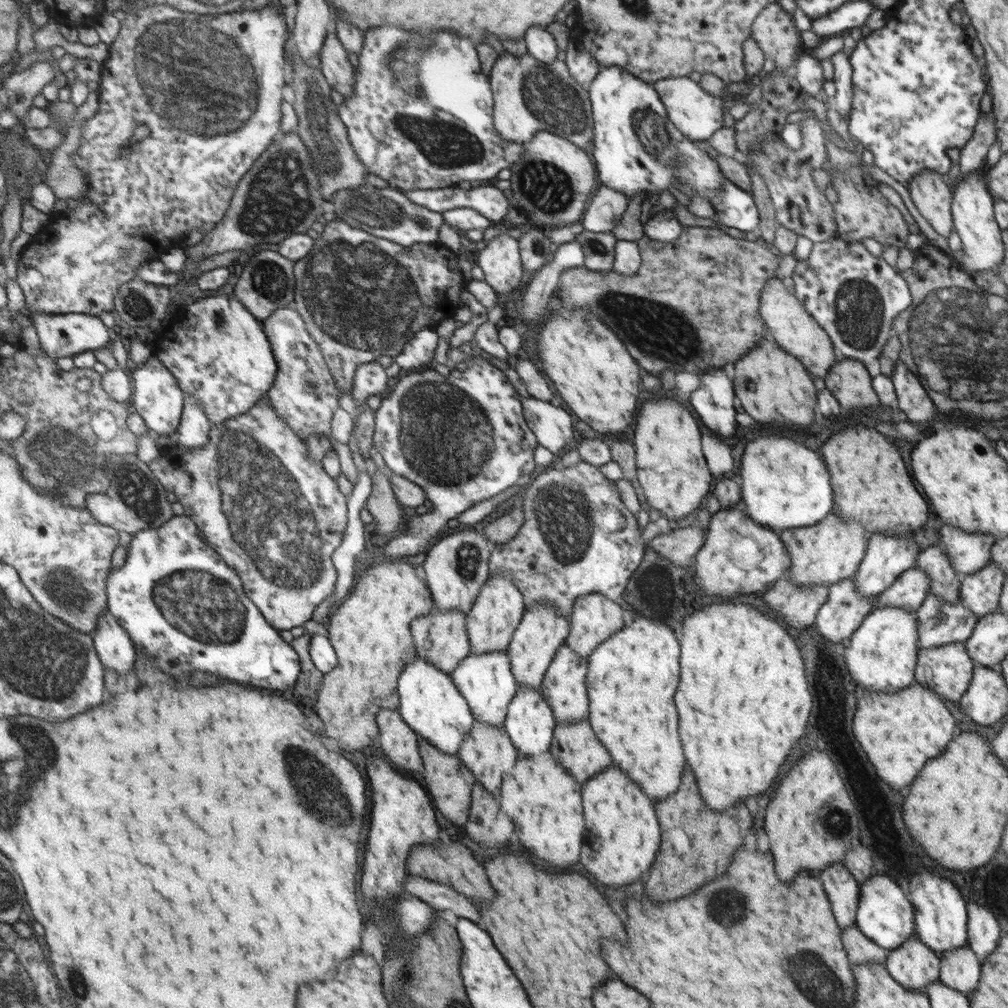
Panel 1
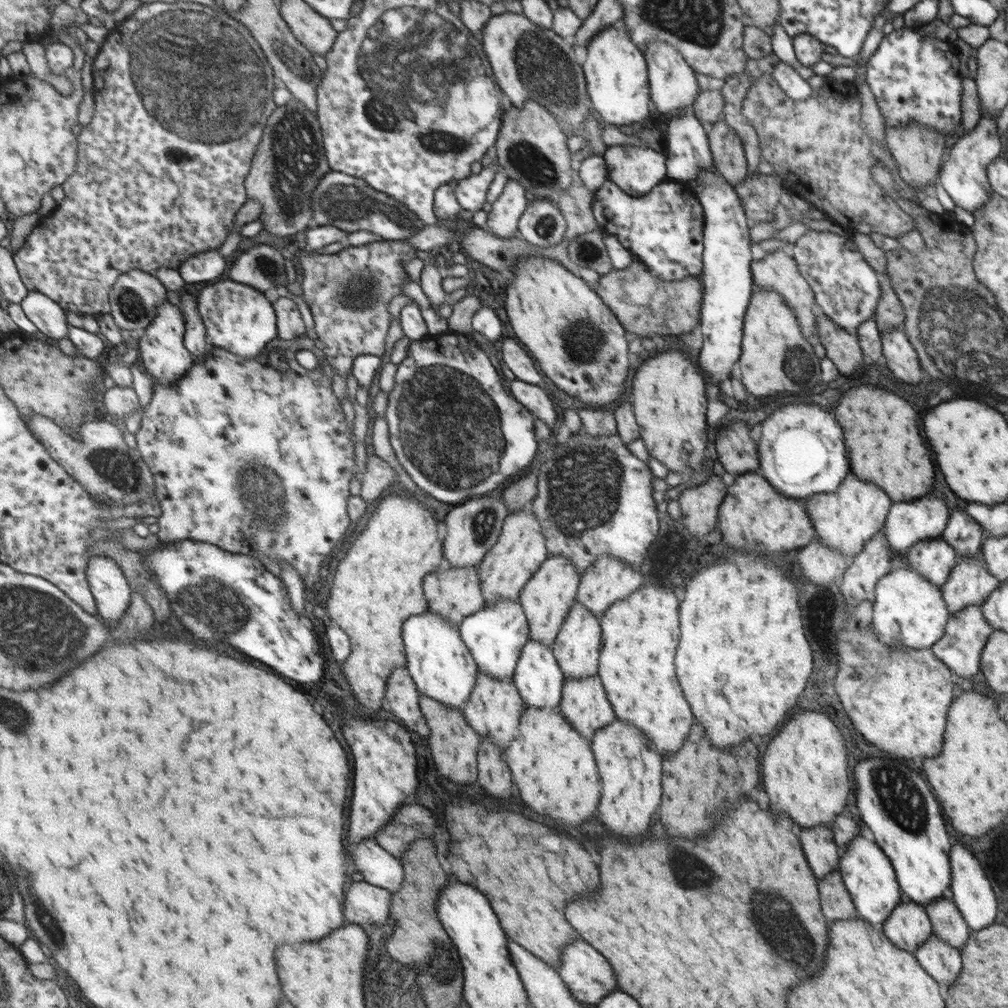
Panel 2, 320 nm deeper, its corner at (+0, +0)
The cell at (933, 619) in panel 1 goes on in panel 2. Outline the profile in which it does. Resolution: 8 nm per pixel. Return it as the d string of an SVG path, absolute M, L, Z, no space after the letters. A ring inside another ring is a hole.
M964 556L957 558L940 591L948 611L956 613L967 605L981 606L990 592L999 586L1001 582L988 571L981 556Z

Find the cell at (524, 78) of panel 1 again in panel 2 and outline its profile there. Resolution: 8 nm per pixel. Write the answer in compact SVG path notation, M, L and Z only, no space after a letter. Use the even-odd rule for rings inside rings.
M511 12L490 15L481 31L482 49L488 58L497 88L504 92L510 103L521 108L528 100L543 105L555 120L569 125L574 131L582 125L582 120L589 114L589 100L585 94L586 80L581 76L581 68L575 62L575 55L568 42L553 32L530 21L523 14ZM535 74L547 74L551 78L551 86L543 88L543 80L535 80ZM553 90L557 94L553 94Z

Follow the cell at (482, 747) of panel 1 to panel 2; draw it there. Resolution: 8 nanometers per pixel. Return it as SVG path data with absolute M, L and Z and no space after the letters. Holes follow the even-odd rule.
M478 670L473 688L461 709L464 719L479 732L480 738L490 738L501 749L507 748L507 744L516 737L518 720L524 706L512 676L496 679Z

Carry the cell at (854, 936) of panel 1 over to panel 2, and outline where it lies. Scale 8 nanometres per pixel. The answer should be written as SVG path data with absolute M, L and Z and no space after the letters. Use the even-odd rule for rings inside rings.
M837 871L818 882L819 900L823 900L823 916L827 920L847 920L858 918L846 887Z

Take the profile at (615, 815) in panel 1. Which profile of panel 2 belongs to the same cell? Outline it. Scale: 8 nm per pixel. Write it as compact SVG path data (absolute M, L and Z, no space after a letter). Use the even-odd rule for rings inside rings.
M613 720L591 737L591 748L599 756L599 772L603 772L603 800L599 800L599 820L617 836L639 836L661 800L661 758L645 736L631 724Z

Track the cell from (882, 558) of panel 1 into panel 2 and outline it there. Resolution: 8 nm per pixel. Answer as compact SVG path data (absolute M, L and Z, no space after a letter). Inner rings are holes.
M923 496L923 498L913 499L913 502L895 502L890 514L886 515L886 527L884 528L885 538L890 544L892 559L896 555L905 555L906 550L920 540L939 538L945 522L948 522L947 508L943 500Z

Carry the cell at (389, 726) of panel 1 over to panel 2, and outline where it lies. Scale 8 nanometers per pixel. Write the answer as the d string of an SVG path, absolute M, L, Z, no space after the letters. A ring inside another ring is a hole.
M405 667L396 668L388 680L386 699L390 710L401 720L401 724L409 730L413 730L419 736L427 737L430 734L428 724L417 706L417 688L410 673Z

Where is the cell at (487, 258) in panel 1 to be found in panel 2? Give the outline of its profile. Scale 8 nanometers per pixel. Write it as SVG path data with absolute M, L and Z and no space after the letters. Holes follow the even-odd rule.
M507 179L502 192L497 196L487 213L485 224L495 236L510 238L518 230L518 220L525 210L525 190L516 180Z

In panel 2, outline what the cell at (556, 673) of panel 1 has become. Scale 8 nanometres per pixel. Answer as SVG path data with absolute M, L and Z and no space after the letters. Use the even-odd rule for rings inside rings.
M579 602L572 604L549 646L561 672L574 679L595 675L598 671L598 655L601 651L599 640L602 640L602 632L599 632L597 618L587 609Z

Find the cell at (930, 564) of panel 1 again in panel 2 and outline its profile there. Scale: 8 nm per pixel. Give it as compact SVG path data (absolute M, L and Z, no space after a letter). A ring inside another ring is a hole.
M961 508L951 512L946 530L942 531L939 538L952 546L958 558L977 557L983 541L982 528Z

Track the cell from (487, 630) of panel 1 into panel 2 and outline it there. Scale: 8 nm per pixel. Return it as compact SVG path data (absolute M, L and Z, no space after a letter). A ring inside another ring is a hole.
M530 503L506 516L497 542L486 552L485 558L479 564L480 588L487 605L499 599L517 599L522 588L529 582L531 575L547 559L546 538L540 522L535 519L535 513L529 506Z

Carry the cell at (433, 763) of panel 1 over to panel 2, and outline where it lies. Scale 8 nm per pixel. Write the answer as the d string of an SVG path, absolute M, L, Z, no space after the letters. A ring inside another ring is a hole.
M419 695L419 708L430 729L428 746L438 774L455 782L456 786L471 784L478 776L477 752L481 746L479 732L464 719L462 709L448 707L423 695Z

